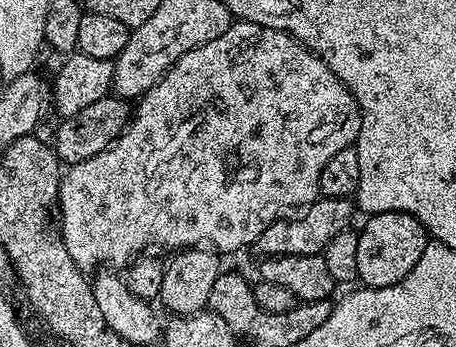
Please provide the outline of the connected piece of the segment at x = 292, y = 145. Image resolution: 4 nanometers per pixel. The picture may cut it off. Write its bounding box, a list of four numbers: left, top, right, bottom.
[58,21,360,273]

